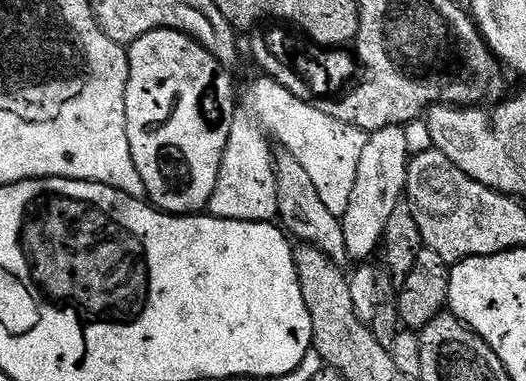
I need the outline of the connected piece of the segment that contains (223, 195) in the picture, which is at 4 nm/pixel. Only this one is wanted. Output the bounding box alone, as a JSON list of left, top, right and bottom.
[207,76,368,222]

